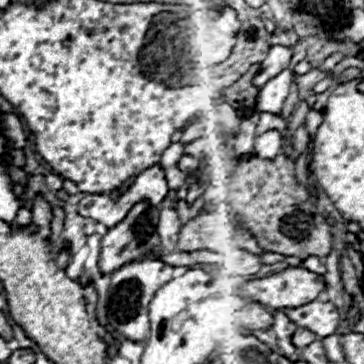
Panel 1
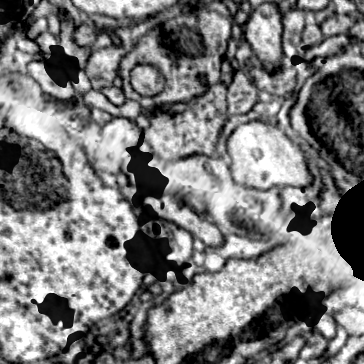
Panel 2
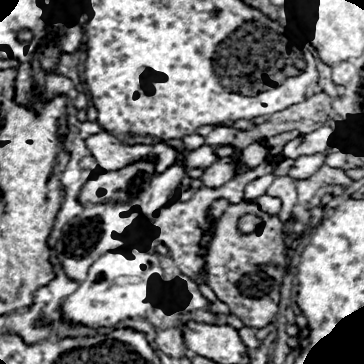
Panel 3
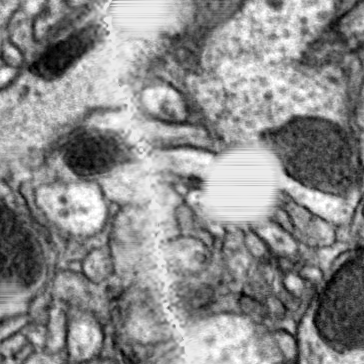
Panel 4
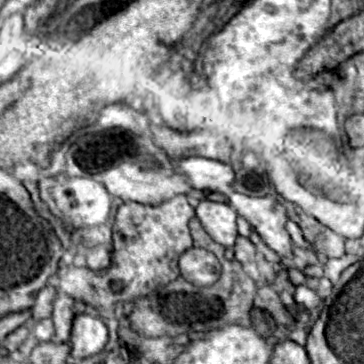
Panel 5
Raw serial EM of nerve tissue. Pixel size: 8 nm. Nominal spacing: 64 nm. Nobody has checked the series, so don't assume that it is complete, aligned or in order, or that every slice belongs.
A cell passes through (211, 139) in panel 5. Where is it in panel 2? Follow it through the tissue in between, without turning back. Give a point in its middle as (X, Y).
(189, 212)

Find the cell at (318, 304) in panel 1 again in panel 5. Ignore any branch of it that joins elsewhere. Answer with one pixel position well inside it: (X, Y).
(65, 311)

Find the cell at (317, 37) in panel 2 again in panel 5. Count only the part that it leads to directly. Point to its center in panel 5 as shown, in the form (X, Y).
(44, 330)

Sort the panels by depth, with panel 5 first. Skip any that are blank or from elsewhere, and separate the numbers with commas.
5, 4, 2, 3, 1

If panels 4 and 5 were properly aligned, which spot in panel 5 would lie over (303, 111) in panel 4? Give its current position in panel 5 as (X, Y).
(299, 119)

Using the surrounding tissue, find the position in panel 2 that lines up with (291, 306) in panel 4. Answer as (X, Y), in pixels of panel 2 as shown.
(50, 16)

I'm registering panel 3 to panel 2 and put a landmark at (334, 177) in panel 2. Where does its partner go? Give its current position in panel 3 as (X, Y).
(68, 330)

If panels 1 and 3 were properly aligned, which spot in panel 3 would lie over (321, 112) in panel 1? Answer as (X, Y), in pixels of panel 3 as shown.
(332, 208)

